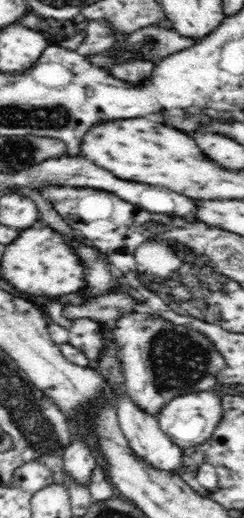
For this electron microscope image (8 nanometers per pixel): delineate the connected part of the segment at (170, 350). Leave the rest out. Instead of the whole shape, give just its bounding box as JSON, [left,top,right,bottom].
[112,309,226,416]

